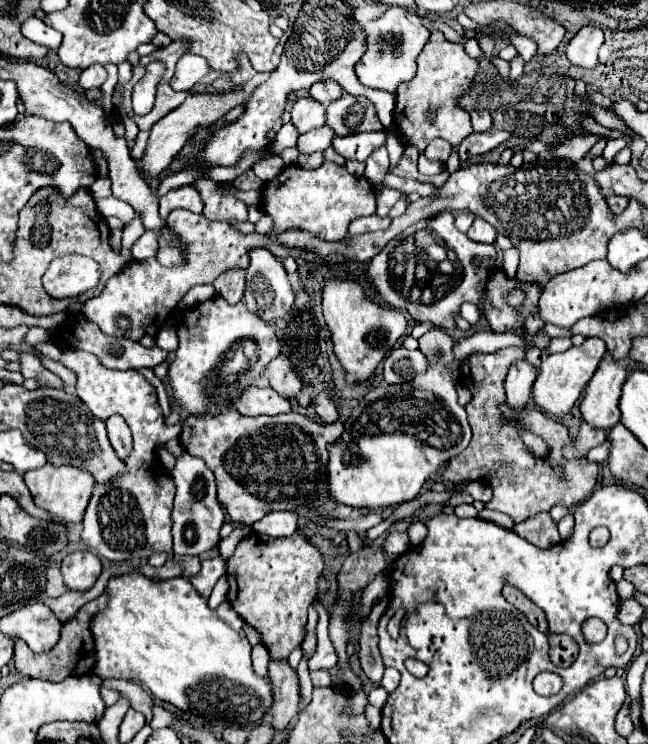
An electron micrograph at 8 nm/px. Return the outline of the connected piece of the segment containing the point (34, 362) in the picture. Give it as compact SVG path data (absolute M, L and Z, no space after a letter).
M21 353L19 363L21 363L21 375L25 379L33 377L41 385L47 385L47 387L63 387L63 381L57 375L53 375L51 371L47 371L33 353Z

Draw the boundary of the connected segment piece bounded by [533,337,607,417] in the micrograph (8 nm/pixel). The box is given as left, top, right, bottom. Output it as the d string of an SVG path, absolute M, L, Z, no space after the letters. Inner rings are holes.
M589 337L585 339L585 343L581 347L571 347L565 353L557 353L557 355L549 355L541 367L539 367L539 375L535 379L533 385L533 399L535 403L545 409L551 415L563 417L565 413L571 411L571 407L575 405L575 401L581 397L585 385L589 383L589 379L593 377L593 373L597 371L597 365L601 361L601 357L607 353L605 343L601 339Z

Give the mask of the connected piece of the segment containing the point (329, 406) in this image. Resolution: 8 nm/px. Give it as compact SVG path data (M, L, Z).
M325 391L319 393L319 395L313 399L313 405L315 405L317 415L319 415L325 423L333 423L333 421L339 417L337 407L335 407L335 401L333 401Z

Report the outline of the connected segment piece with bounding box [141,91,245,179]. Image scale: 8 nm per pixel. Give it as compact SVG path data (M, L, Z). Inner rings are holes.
M233 91L233 93L207 93L207 95L193 95L189 99L183 101L183 105L179 105L177 109L169 111L163 119L159 119L149 135L145 153L141 157L141 171L145 175L145 179L153 179L157 177L163 169L169 167L171 159L181 151L181 147L185 145L185 141L195 135L201 127L209 127L217 121L223 119L223 115L227 111L231 111L233 107L243 103L245 93L243 91Z

